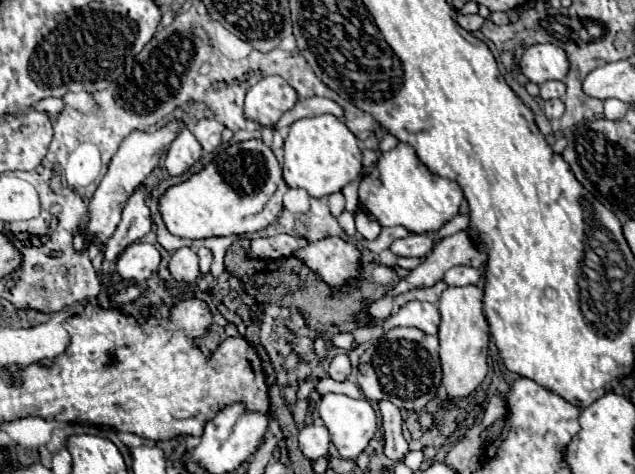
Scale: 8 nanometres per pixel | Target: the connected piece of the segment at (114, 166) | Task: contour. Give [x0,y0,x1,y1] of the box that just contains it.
[74,121,184,251]

